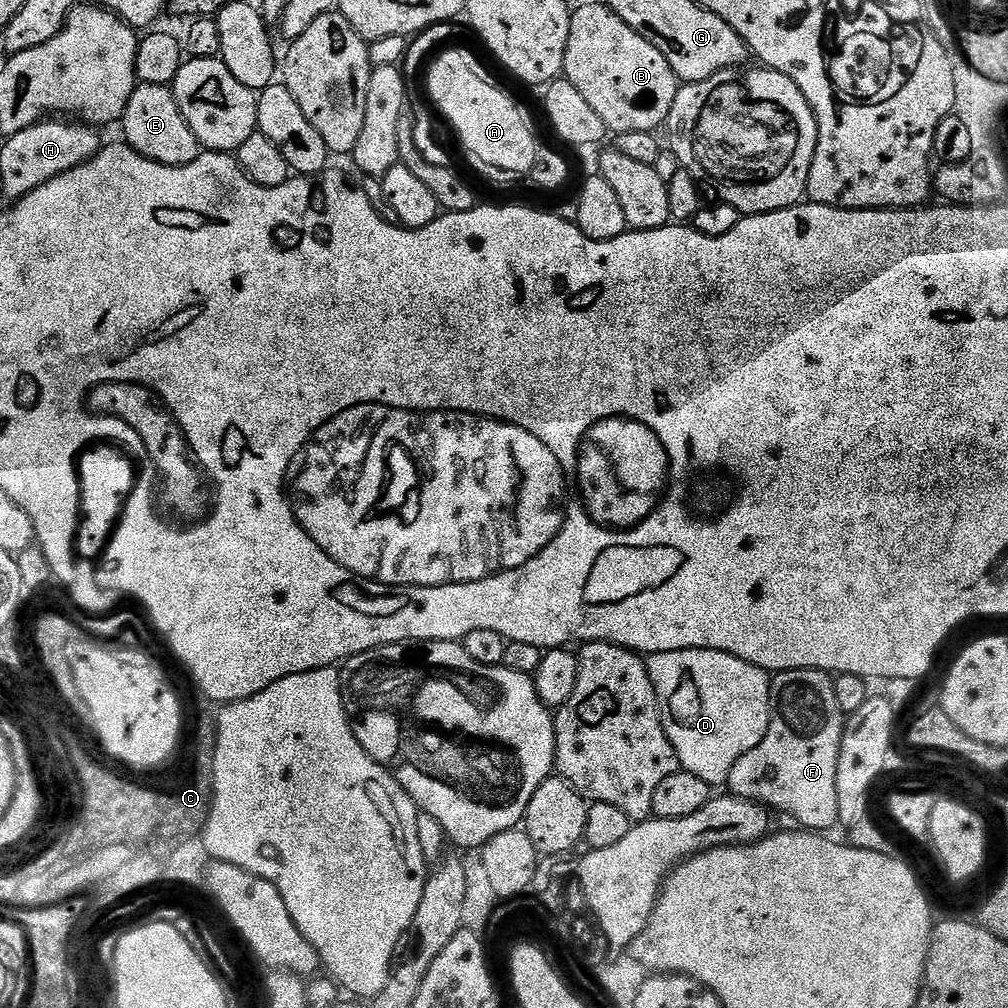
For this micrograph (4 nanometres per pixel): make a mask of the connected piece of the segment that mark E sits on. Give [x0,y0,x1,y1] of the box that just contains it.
[122,83,202,166]

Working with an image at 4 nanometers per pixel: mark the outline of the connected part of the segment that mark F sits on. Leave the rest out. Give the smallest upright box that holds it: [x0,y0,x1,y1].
[727,668,846,834]

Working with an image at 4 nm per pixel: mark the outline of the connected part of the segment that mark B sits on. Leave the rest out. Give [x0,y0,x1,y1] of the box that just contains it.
[563,3,678,134]

